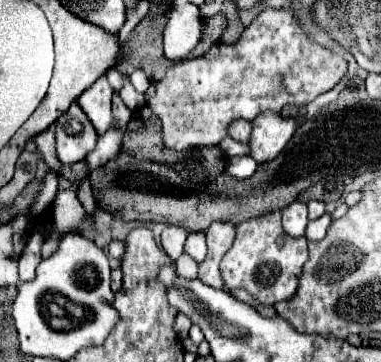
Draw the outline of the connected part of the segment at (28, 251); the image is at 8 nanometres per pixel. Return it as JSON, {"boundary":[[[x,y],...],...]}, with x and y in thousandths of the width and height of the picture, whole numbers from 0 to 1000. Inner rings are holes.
{"boundary":[[[87,644],[60,688],[60,704],[50,710],[50,765],[55,776],[81,776],[92,765],[92,743],[108,721],[108,671],[113,655],[102,644]]]}

